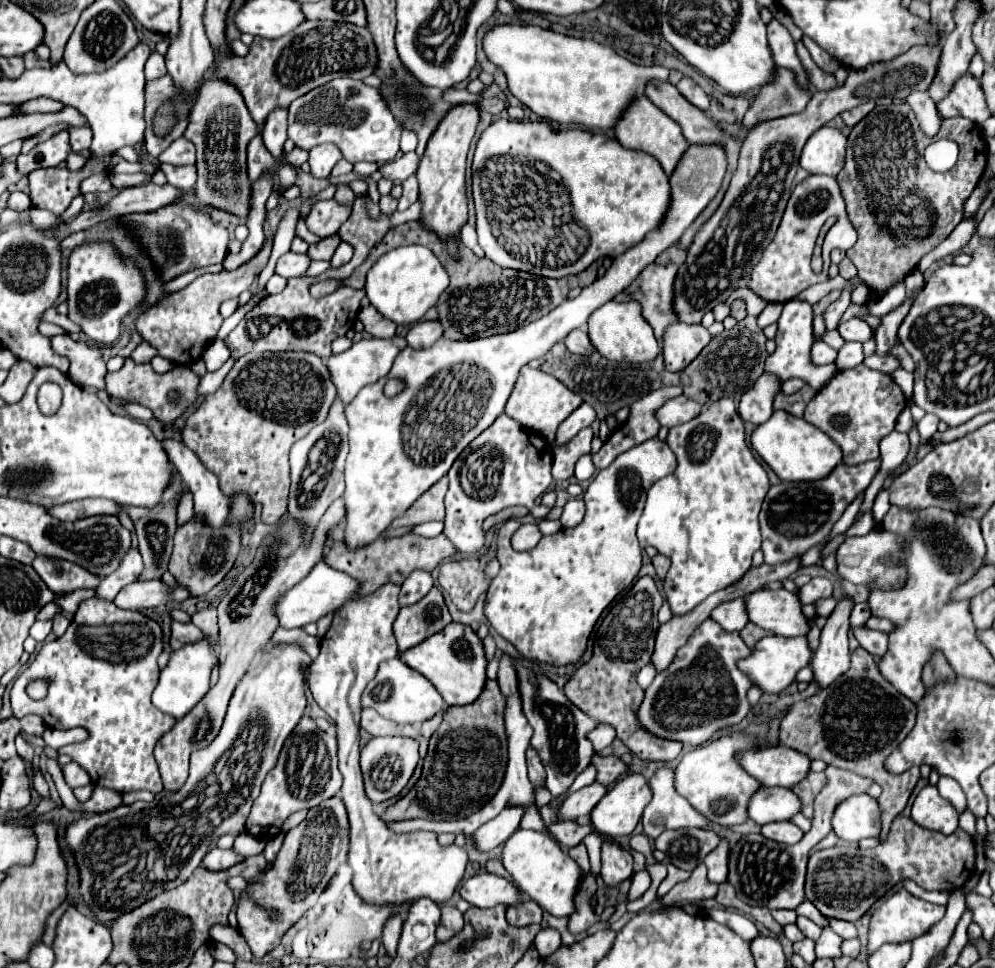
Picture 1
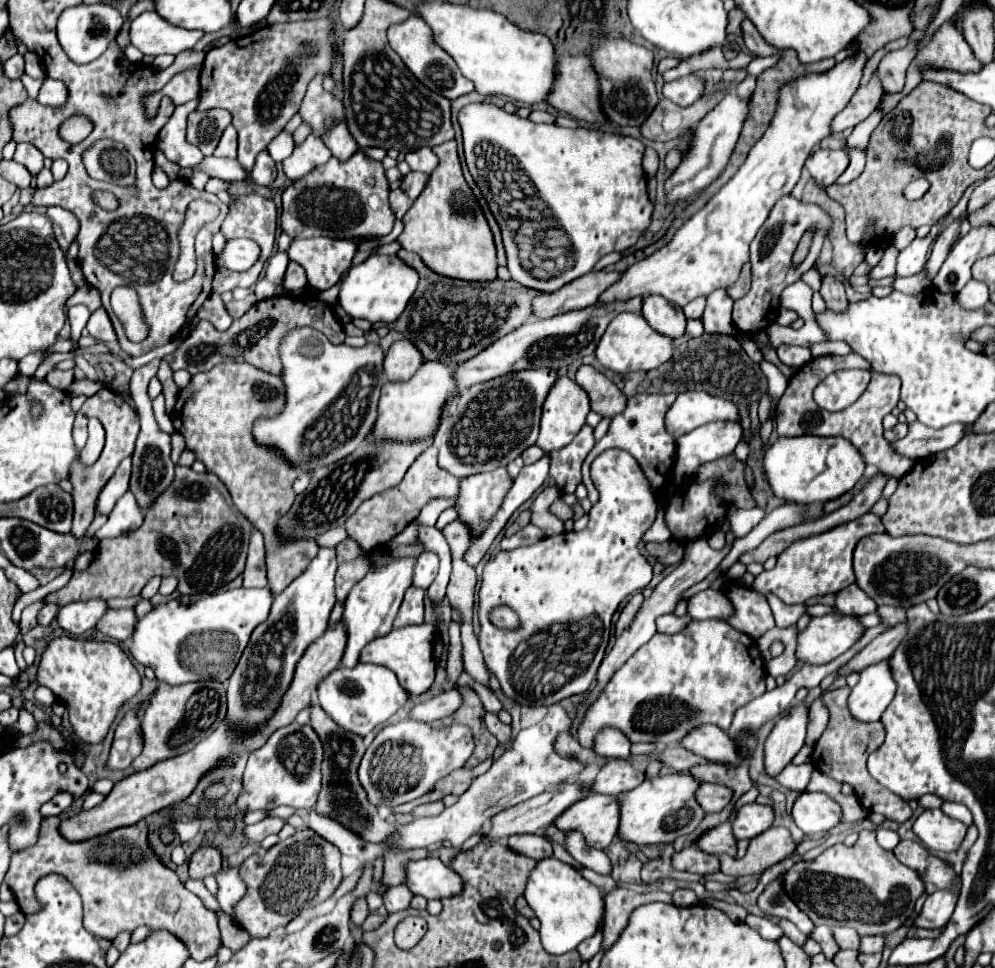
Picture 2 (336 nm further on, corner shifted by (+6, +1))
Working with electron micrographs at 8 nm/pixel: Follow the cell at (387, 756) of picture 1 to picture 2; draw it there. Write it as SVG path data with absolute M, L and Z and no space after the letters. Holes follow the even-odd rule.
M405 719L383 727L367 747L361 765L359 781L373 805L401 805L427 793L441 777L463 767L473 753L471 731L463 725L447 729L431 729L427 723Z

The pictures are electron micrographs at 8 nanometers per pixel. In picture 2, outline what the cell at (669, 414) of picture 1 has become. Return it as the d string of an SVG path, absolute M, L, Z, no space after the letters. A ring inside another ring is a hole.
M685 391L677 395L675 403L667 411L665 427L673 439L679 439L699 425L721 419L739 421L737 407L733 407L727 399L705 395L705 391Z

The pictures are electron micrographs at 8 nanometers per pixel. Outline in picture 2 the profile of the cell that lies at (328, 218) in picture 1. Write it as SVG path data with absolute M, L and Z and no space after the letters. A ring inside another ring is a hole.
M357 151L349 161L331 157L325 165L291 183L283 191L281 227L295 237L383 237L393 229L395 215L387 203L389 183L379 161Z

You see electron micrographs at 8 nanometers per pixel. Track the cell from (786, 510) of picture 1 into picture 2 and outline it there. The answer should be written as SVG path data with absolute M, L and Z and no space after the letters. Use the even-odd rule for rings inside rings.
M915 421L909 425L909 433L901 441L891 441L889 445L893 451L901 457L909 459L923 459L933 453L945 451L947 447L953 447L963 435L965 435L967 425L955 423L945 429L929 429L923 423Z

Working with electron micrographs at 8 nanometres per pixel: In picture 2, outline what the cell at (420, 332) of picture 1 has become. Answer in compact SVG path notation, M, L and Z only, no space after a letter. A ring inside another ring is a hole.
M399 339L387 351L383 367L385 367L385 375L391 381L401 381L401 379L409 379L419 369L421 363L423 363L421 351L409 339Z

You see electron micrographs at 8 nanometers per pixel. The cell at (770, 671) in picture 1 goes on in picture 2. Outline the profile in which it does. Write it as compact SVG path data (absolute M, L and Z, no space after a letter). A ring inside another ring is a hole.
M839 611L831 613L831 615L823 615L823 617L813 617L811 623L799 631L797 637L797 661L801 663L809 663L809 665L825 665L829 661L833 661L835 657L839 657L841 653L845 653L861 635L863 635L863 627L857 623L855 617L851 615L841 615Z

